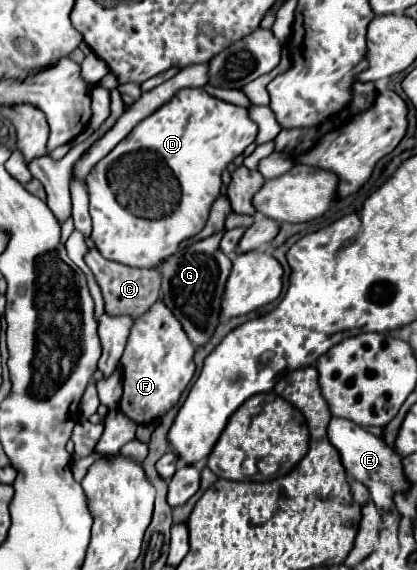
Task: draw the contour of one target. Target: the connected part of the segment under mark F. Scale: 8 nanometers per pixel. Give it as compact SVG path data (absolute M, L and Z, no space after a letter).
M163 301L151 305L147 313L143 313L131 325L131 335L127 339L125 353L121 357L123 363L123 397L119 401L121 411L133 419L135 423L151 423L165 415L181 397L187 383L195 373L193 363L195 347L187 339L181 323L171 315L171 309L165 307Z

